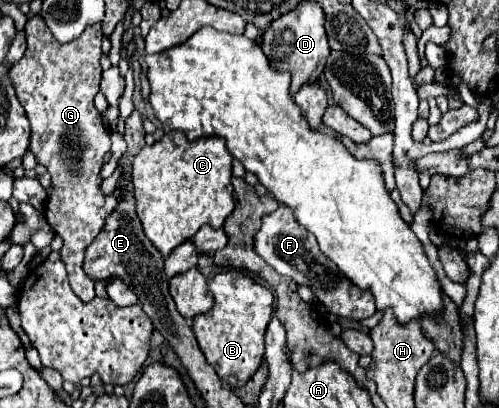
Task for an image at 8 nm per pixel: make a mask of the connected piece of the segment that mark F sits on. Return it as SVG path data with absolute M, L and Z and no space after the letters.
M280 206L276 212L268 214L262 220L262 228L256 234L256 252L278 274L294 278L298 284L310 286L314 296L328 308L328 312L338 314L338 316L346 316L346 318L354 318L354 320L370 318L376 312L374 298L370 296L370 292L358 290L356 286L352 286L348 282L348 278L344 274L340 274L340 270L320 252L314 234L310 234L306 228L302 228L296 222L294 212L290 208Z

